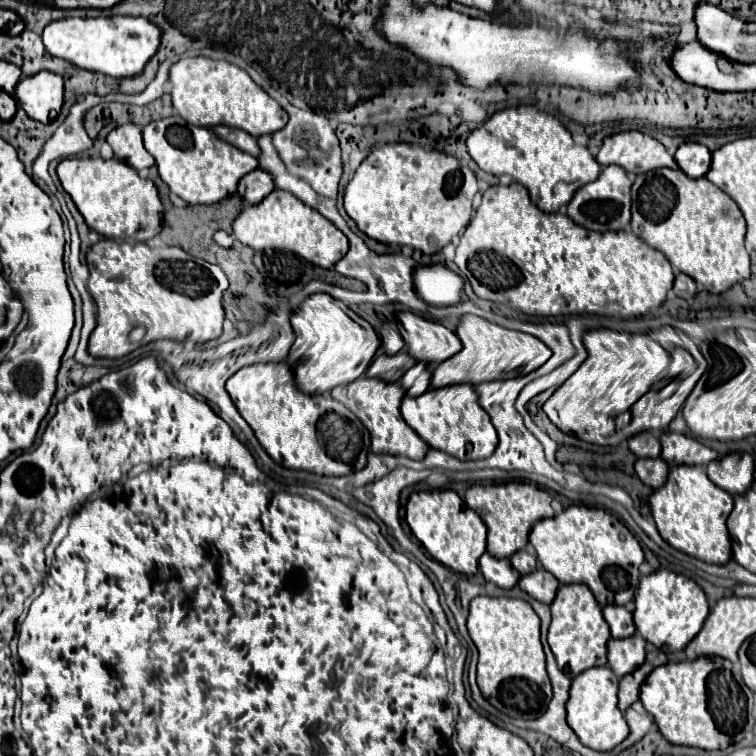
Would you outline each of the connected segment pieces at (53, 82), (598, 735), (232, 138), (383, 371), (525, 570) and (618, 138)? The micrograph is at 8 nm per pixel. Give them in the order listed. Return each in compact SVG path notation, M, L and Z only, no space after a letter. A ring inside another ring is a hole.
M40 71L18 83L16 99L32 119L50 123L58 117L62 109L62 89L62 75L52 71Z
M590 667L572 679L566 711L572 731L586 747L594 751L610 751L630 733L624 713L618 709L618 677L610 667Z
M224 125L214 127L212 131L216 133L216 137L218 137L218 139L222 139L222 141L226 141L226 143L234 145L234 147L238 147L240 151L246 151L246 153L250 153L250 155L258 157L258 153L260 153L260 151L256 149L256 139L254 139L252 135L248 135L248 133L240 131L240 129L224 127Z
M400 351L396 355L378 355L370 363L366 377L376 377L376 379L382 379L388 383L396 383L414 363L416 361L412 361L412 357L408 357L406 351Z
M522 549L522 551L516 551L512 557L510 557L510 563L512 567L520 573L520 575L528 575L536 569L536 555Z
M624 131L604 139L596 159L604 167L616 163L636 175L660 167L678 169L674 157L664 149L664 145L640 131Z

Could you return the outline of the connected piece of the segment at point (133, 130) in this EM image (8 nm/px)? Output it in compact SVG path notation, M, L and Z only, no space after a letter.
M134 123L118 125L114 131L108 133L106 141L114 149L116 159L124 161L126 165L134 167L136 171L142 171L154 165L154 159L142 145L142 133Z

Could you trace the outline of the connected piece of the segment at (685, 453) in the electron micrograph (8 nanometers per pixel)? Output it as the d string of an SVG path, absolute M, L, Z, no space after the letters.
M664 431L662 437L662 459L668 465L708 465L718 453L692 437Z

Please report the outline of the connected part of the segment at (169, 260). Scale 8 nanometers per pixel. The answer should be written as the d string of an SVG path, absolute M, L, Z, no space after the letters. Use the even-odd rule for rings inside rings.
M100 239L86 253L86 265L90 269L88 291L92 293L98 307L96 329L90 335L88 353L92 357L108 357L118 359L132 351L130 331L138 325L146 327L146 335L140 345L146 345L156 339L174 339L184 341L192 339L194 343L206 343L210 339L220 337L224 309L222 309L222 293L228 289L228 279L218 265L212 265L204 259L196 259L182 251L180 247L148 247L146 243L126 243L114 239Z

